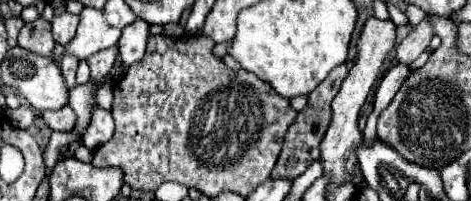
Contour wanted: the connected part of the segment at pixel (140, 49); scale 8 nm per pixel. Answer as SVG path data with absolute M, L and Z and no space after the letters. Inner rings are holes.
M135 20L133 24L123 28L123 34L117 42L119 56L121 56L121 66L129 68L131 64L135 64L143 58L147 38L149 38L149 24L147 22Z

